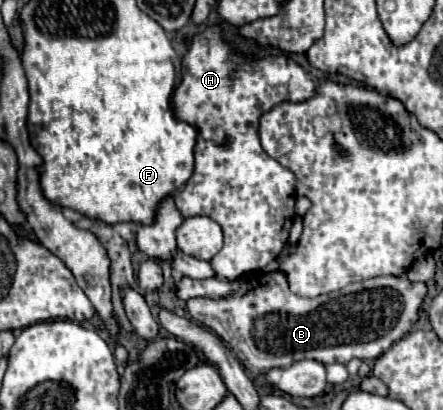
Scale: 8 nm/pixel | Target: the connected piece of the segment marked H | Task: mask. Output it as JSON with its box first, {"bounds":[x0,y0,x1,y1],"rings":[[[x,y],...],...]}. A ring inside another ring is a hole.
{"bounds":[174,26,318,280],"rings":[[[208,26],[190,40],[190,48],[182,58],[182,82],[174,90],[174,114],[176,118],[192,124],[198,130],[198,140],[194,148],[194,174],[186,182],[186,188],[174,196],[176,208],[184,218],[208,216],[216,220],[224,230],[224,248],[210,260],[216,270],[216,278],[234,280],[242,274],[264,268],[274,260],[284,244],[288,242],[288,232],[294,218],[294,174],[272,160],[260,146],[258,120],[262,114],[272,110],[282,102],[304,102],[316,94],[318,82],[286,54],[254,58],[236,52],[230,42],[226,42],[222,26]]]}

